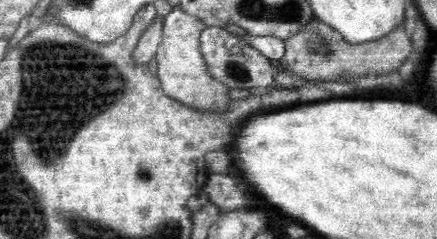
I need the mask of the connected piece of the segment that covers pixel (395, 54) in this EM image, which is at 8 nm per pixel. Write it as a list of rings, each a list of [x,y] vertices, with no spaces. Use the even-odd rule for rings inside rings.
[[[313,19],[290,39],[284,40],[285,53],[282,58],[275,62],[276,74],[288,75],[288,77],[301,77],[305,81],[344,81],[366,77],[366,75],[388,75],[392,71],[398,71],[400,65],[408,55],[412,54],[412,41],[406,35],[406,29],[400,27],[393,33],[384,35],[380,39],[368,43],[352,44],[338,34],[336,30],[317,19]],[[312,38],[328,39],[328,55],[312,55],[308,47],[311,46]]]

